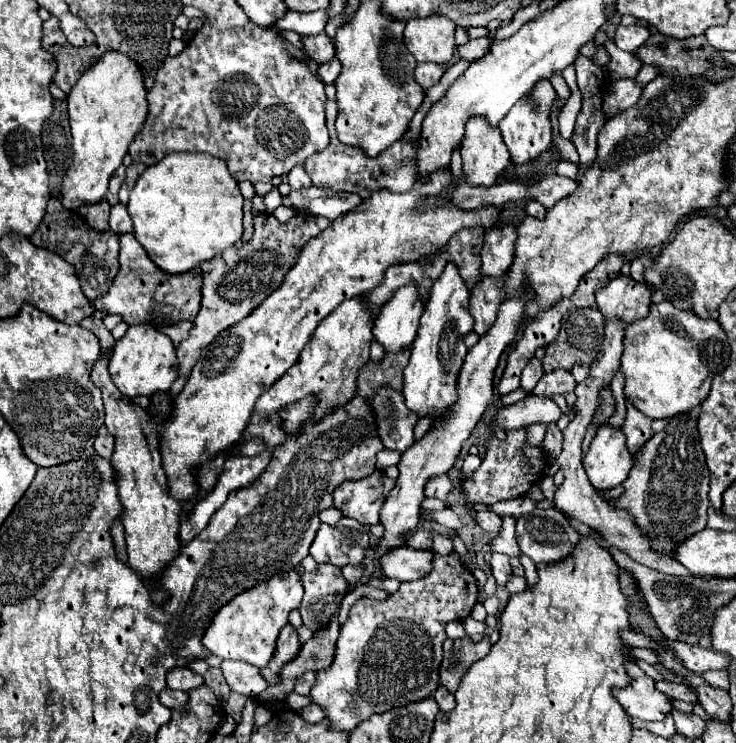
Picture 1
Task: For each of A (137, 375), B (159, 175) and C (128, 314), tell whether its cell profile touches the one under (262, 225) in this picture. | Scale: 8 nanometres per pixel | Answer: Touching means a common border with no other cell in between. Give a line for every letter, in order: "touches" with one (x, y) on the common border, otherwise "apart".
A: touches (178, 361)
B: touches (215, 255)
C: touches (199, 306)

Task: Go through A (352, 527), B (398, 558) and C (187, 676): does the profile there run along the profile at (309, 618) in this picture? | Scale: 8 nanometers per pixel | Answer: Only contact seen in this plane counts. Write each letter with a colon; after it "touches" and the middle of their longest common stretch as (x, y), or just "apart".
A: touches (331, 563)
B: apart
C: apart

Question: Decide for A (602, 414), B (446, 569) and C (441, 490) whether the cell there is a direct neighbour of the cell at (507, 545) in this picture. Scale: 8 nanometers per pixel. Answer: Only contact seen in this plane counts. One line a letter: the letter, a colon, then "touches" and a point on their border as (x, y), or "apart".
A: apart
B: apart
C: apart

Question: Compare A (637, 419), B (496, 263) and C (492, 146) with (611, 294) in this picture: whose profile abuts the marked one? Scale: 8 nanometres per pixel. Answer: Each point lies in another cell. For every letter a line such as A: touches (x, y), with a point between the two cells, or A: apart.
A: apart
B: apart
C: apart

